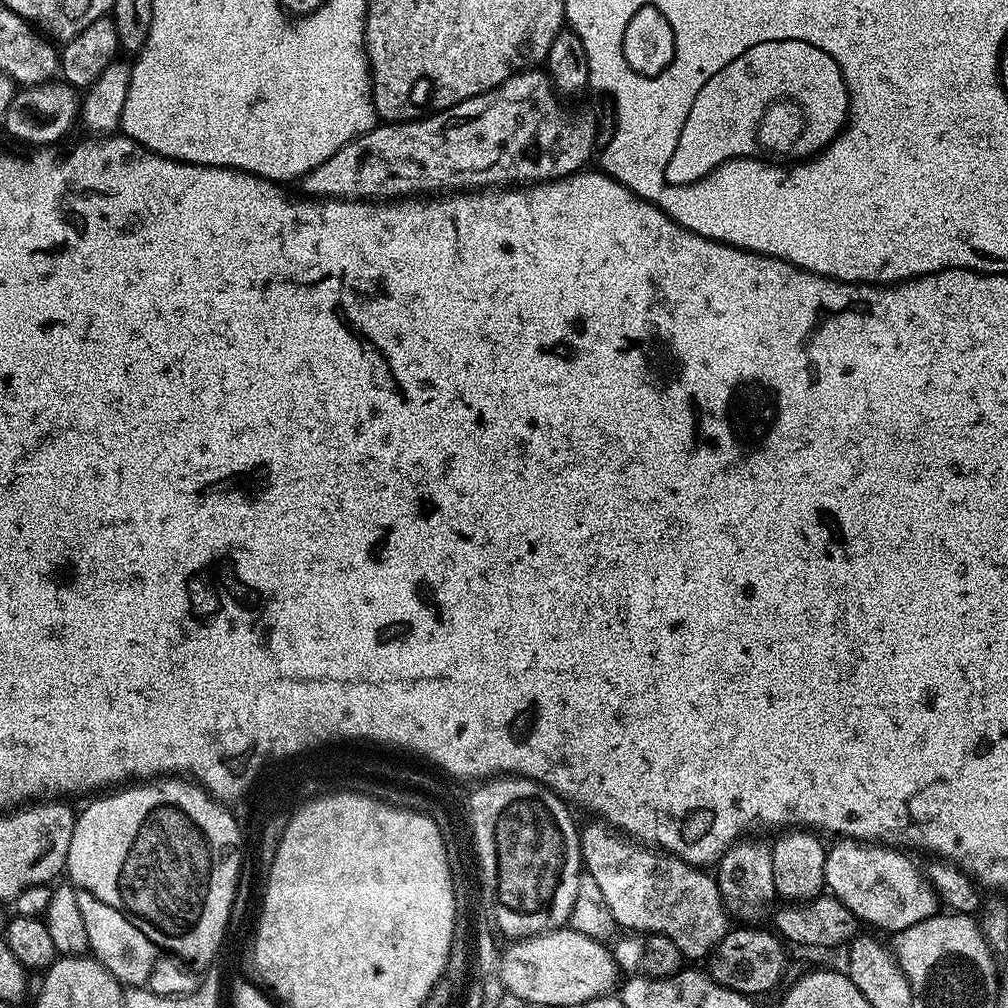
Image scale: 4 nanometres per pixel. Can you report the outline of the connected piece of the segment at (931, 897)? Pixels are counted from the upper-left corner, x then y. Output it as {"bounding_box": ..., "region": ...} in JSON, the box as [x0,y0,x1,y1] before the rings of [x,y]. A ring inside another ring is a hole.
{"bounding_box":[824,838,942,934],"region":[[[847,838],[835,843],[826,851],[824,883],[827,891],[853,912],[857,920],[895,934],[941,911],[942,900],[931,879],[920,873],[919,866],[908,857],[911,855],[892,846],[869,846]]]}

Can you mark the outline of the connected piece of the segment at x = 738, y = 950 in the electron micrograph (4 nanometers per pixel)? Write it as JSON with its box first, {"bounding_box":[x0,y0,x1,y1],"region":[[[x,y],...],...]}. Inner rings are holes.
{"bounding_box":[706,926,784,997],"region":[[[736,926],[712,947],[706,957],[706,971],[714,982],[726,986],[735,992],[743,992],[745,996],[759,997],[759,992],[766,992],[774,987],[784,972],[784,948],[781,937],[775,931],[760,928],[764,926]]]}

